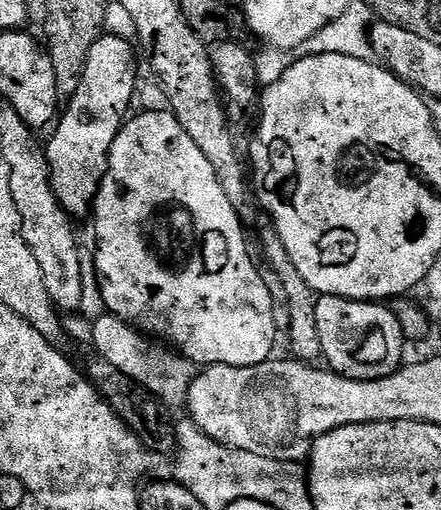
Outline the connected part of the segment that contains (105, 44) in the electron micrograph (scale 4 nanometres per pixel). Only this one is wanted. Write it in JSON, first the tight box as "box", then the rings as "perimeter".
{"box":[44,35,138,219],"perimeter":[[[103,35],[94,44],[92,51],[88,51],[88,63],[84,67],[80,87],[76,87],[74,94],[65,102],[53,126],[54,138],[45,142],[44,152],[50,168],[52,189],[63,211],[69,213],[71,218],[79,219],[78,217],[85,213],[87,216],[91,212],[94,198],[98,196],[98,189],[106,177],[107,167],[110,166],[110,148],[131,112],[130,100],[134,97],[134,84],[138,81],[138,73],[134,70],[134,47],[129,41],[109,35]]]}

